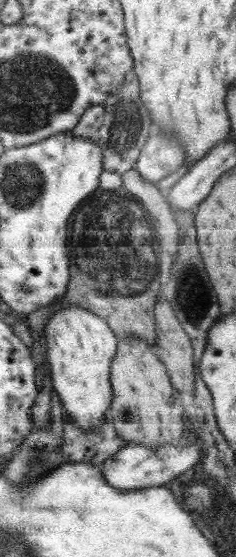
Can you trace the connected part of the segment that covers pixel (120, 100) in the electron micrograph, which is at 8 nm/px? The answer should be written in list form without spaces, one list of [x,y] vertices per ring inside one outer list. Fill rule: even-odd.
[[[131,72],[125,78],[123,90],[117,91],[115,95],[109,95],[101,104],[88,108],[80,122],[71,130],[74,136],[83,136],[99,141],[104,153],[104,170],[123,175],[133,169],[135,161],[148,139],[149,126],[152,122],[139,93],[140,86],[137,75]]]

